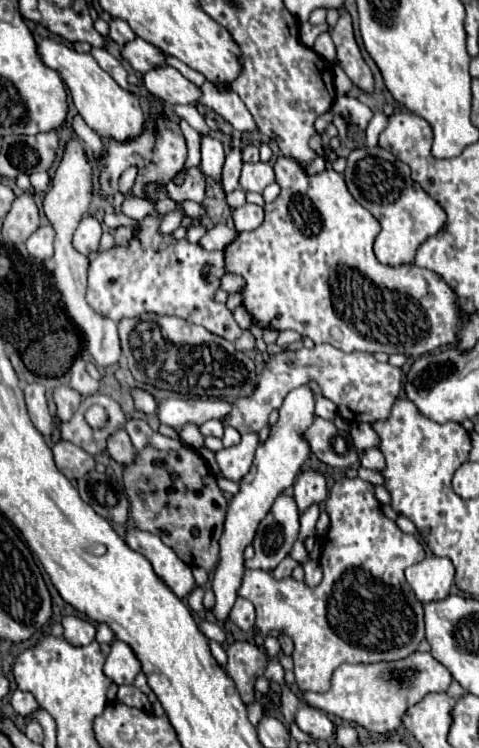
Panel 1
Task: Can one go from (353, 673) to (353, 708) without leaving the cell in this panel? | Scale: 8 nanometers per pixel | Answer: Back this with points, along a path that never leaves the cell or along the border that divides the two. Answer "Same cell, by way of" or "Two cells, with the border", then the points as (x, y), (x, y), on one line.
Same cell, by way of (365, 703)

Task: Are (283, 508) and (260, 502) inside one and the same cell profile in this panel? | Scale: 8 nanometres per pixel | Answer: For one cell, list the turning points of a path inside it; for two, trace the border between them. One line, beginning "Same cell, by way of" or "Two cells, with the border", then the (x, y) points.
Two cells, with the border (252, 544), (261, 520), (264, 520), (264, 517), (269, 513), (275, 500), (285, 492)

